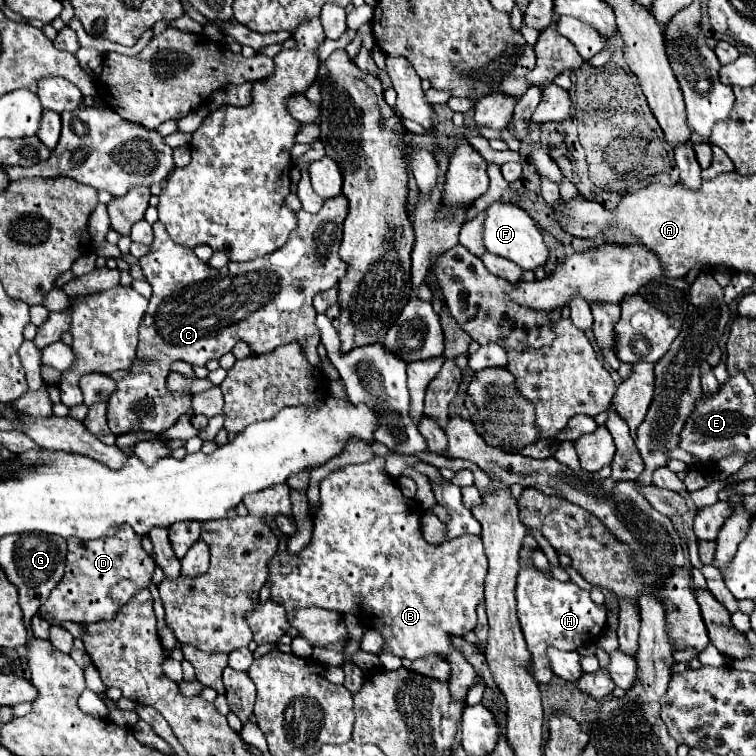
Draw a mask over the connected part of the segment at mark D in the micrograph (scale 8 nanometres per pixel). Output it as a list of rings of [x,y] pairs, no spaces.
[[[122,525],[116,535],[96,539],[92,543],[70,537],[66,573],[62,581],[52,589],[44,605],[40,605],[38,613],[50,625],[58,625],[58,621],[94,623],[112,619],[138,589],[148,587],[154,567],[154,559],[142,547],[142,537],[136,537],[130,525]]]

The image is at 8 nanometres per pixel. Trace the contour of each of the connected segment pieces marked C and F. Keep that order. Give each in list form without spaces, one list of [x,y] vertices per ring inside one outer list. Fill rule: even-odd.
[[[344,195],[324,201],[316,215],[300,209],[296,211],[298,227],[284,247],[254,261],[230,261],[220,269],[200,261],[192,249],[176,245],[168,237],[164,223],[156,221],[152,249],[140,257],[142,273],[152,285],[152,297],[140,323],[136,359],[118,381],[116,391],[110,395],[112,401],[108,399],[108,425],[112,433],[122,435],[132,429],[162,433],[178,417],[194,417],[192,395],[170,393],[166,387],[172,363],[186,361],[192,367],[204,367],[210,359],[220,359],[232,351],[238,341],[246,341],[256,355],[296,341],[308,363],[322,371],[316,351],[320,333],[314,325],[316,309],[312,307],[312,297],[338,285],[340,277],[348,271],[344,259],[338,257],[346,213],[348,199]]]
[[[496,201],[486,209],[486,219],[484,219],[484,231],[482,231],[482,241],[488,253],[506,257],[514,263],[518,263],[522,269],[536,269],[540,265],[544,265],[546,257],[548,257],[548,249],[542,241],[542,233],[536,227],[534,219],[520,209],[518,205],[510,205],[504,201]]]

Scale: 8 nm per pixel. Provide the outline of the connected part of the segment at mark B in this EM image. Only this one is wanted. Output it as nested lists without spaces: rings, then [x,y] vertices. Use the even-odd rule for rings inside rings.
[[[376,457],[368,463],[360,463],[360,465],[348,465],[344,469],[332,471],[328,477],[324,477],[324,481],[320,483],[320,509],[314,515],[314,533],[312,533],[312,541],[300,551],[300,555],[290,555],[288,551],[276,553],[274,559],[270,561],[270,575],[268,581],[272,585],[272,599],[278,601],[280,605],[284,605],[284,609],[300,609],[300,607],[324,607],[324,609],[332,609],[338,613],[354,613],[358,617],[358,621],[364,627],[372,627],[376,631],[382,633],[382,637],[386,639],[384,651],[390,651],[398,657],[408,657],[408,659],[418,659],[424,657],[428,653],[440,653],[442,657],[446,657],[452,665],[450,671],[450,691],[454,697],[462,699],[466,697],[468,689],[474,685],[474,677],[476,677],[476,669],[462,657],[462,653],[458,653],[456,649],[452,649],[450,645],[450,635],[466,635],[468,631],[472,631],[476,627],[476,607],[480,601],[484,601],[484,577],[486,577],[486,553],[482,547],[482,541],[478,535],[462,535],[456,537],[452,541],[444,541],[442,545],[430,545],[428,541],[424,541],[422,533],[420,533],[420,511],[414,509],[412,501],[406,499],[400,491],[400,487],[392,481],[392,477],[388,477],[384,473],[384,459]]]

